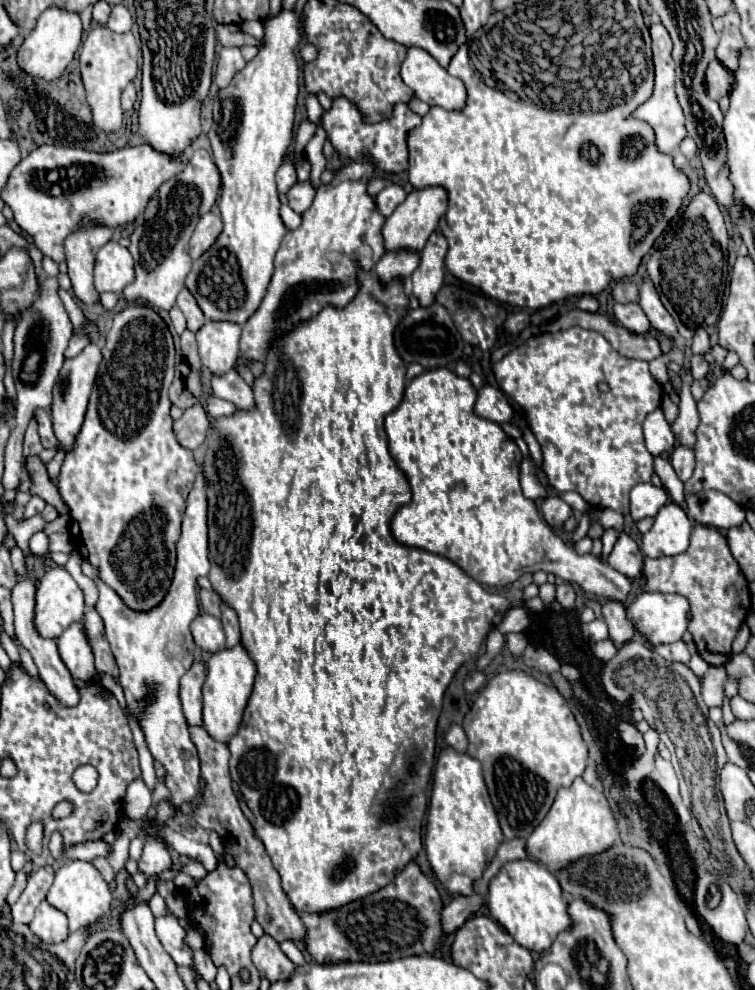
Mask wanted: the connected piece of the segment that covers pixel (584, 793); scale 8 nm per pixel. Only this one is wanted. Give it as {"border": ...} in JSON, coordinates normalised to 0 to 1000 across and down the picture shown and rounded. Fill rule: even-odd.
{"border":[[[764,786],[754,796],[743,796],[738,800],[727,822],[698,846],[698,861],[709,871],[725,875],[730,881],[738,881],[770,865],[799,861],[801,857],[812,855],[817,846],[820,836],[804,804],[796,798],[780,794],[772,786]]]}

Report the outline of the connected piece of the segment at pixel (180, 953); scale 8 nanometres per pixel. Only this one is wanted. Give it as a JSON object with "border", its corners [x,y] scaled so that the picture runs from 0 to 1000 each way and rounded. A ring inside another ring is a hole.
{"border":[[[226,921],[205,927],[205,943],[216,954],[216,958],[221,960],[221,964],[232,970],[232,974],[242,976],[256,974],[253,960],[245,956],[245,939]]]}

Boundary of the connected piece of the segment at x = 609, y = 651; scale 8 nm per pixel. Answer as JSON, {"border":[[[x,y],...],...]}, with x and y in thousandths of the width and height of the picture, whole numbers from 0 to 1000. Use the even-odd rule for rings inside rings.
{"border":[[[799,646],[799,648],[785,651],[785,661],[799,669],[809,667],[815,663],[815,659],[817,659],[817,655],[815,655],[815,651],[809,646]]]}

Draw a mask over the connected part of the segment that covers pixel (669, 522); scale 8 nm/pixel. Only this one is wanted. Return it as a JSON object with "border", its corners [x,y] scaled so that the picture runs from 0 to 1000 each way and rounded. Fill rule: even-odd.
{"border":[[[881,509],[865,523],[862,535],[852,539],[849,556],[857,564],[902,560],[913,552],[915,533],[918,529],[899,509]]]}

